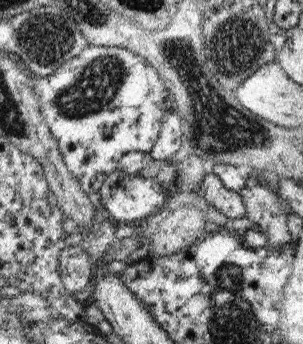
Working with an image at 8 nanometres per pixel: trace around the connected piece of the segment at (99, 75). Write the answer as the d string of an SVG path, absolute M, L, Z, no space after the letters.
M87 45L77 57L63 63L51 75L33 78L34 92L41 101L43 117L59 142L67 168L77 178L83 191L97 193L127 153L150 153L155 146L166 115L165 99L169 99L169 92L157 70L133 50Z

